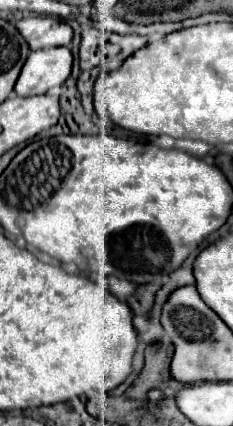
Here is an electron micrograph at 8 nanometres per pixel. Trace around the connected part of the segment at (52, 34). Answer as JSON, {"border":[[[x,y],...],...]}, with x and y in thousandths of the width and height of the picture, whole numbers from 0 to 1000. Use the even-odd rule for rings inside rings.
{"border":[[[120,38],[69,56],[69,66],[94,75],[112,99],[129,103],[129,117],[180,117],[206,108],[309,108],[318,75],[309,66],[223,38]]]}

